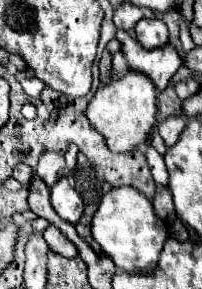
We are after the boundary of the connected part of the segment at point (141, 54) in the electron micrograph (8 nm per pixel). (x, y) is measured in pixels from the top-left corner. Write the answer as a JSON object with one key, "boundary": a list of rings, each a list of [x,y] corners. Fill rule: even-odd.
{"boundary":[[[117,32],[117,38],[121,40],[121,50],[129,62],[129,66],[133,70],[139,70],[143,74],[147,74],[151,78],[151,82],[155,84],[155,88],[165,90],[167,84],[171,82],[173,74],[179,70],[181,66],[181,58],[175,52],[175,48],[171,44],[167,44],[165,48],[155,48],[155,50],[145,50],[139,42],[135,42],[133,38],[129,38],[127,32]]]}

